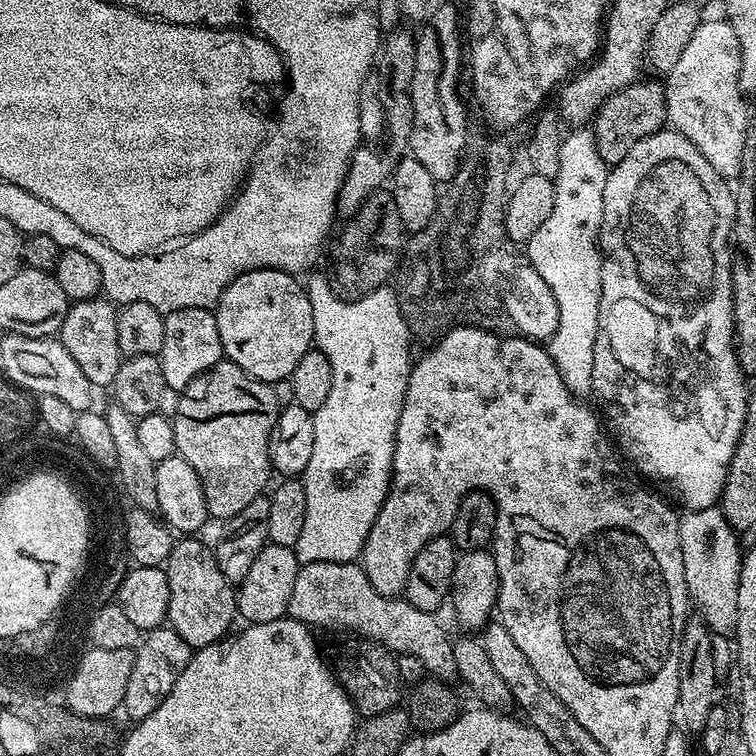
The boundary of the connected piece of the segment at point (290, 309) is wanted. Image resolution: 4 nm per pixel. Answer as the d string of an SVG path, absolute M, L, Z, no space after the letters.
M257 266L234 278L214 305L224 356L264 384L289 379L302 354L314 344L314 314L310 310L310 298L305 285L296 280L299 279L291 272Z

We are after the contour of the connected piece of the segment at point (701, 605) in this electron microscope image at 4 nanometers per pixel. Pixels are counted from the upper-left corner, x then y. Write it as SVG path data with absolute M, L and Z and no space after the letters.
M719 507L714 508L703 508L702 510L688 510L680 516L680 549L682 550L682 566L684 567L684 577L686 578L686 586L688 587L688 594L691 603L696 608L699 615L702 617L705 624L712 629L716 636L728 636L729 633L735 629L736 626L736 611L738 610L738 578L740 577L740 561L742 559L742 547L736 541L738 536L737 529L730 526L730 522L724 516L723 512L720 511Z

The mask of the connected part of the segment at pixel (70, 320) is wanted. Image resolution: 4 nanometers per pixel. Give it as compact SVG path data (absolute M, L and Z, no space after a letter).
M108 298L75 301L69 307L58 333L62 346L70 350L74 362L78 362L82 374L86 374L86 378L90 378L94 386L100 386L100 384L110 386L114 378L118 378L122 357L118 346L117 311L117 305Z

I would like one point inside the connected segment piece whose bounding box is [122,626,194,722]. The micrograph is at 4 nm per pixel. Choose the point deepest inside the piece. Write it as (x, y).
(161, 656)

